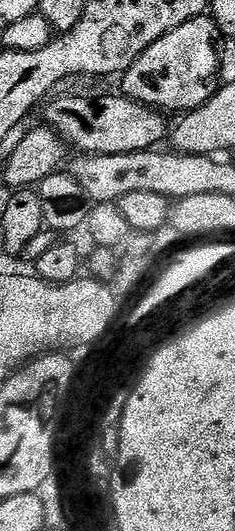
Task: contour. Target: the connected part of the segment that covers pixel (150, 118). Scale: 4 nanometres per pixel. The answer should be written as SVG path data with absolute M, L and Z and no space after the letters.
M124 95L117 97L57 97L44 106L44 124L58 134L66 146L77 148L78 154L94 153L95 155L119 155L120 153L134 153L144 149L160 146L161 140L166 140L167 125L165 129L166 114L162 110L133 101Z

